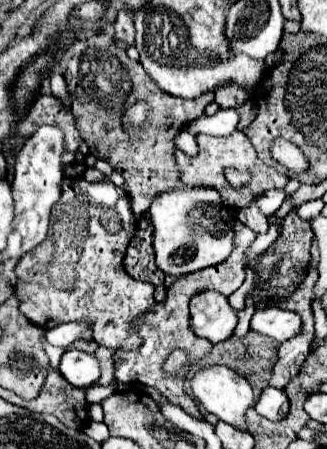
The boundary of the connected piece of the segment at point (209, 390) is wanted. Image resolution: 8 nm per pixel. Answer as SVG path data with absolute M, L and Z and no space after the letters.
M212 365L212 367L206 367L192 377L192 391L194 391L196 399L206 407L208 413L214 413L220 421L230 423L236 429L248 431L246 411L252 409L256 405L256 401L254 401L254 391L244 377L240 377L238 373L234 373L228 367Z

